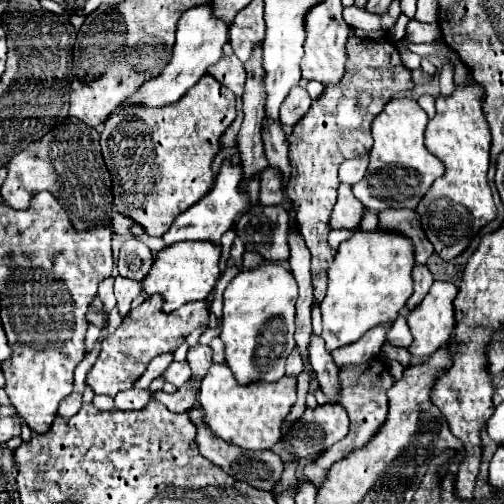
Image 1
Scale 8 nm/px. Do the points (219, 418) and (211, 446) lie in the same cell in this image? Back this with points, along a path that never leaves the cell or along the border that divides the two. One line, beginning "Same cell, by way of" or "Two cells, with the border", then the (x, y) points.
Two cells, with the border (197, 405), (203, 410), (203, 425), (213, 435), (218, 436), (219, 439), (246, 450), (271, 450)

